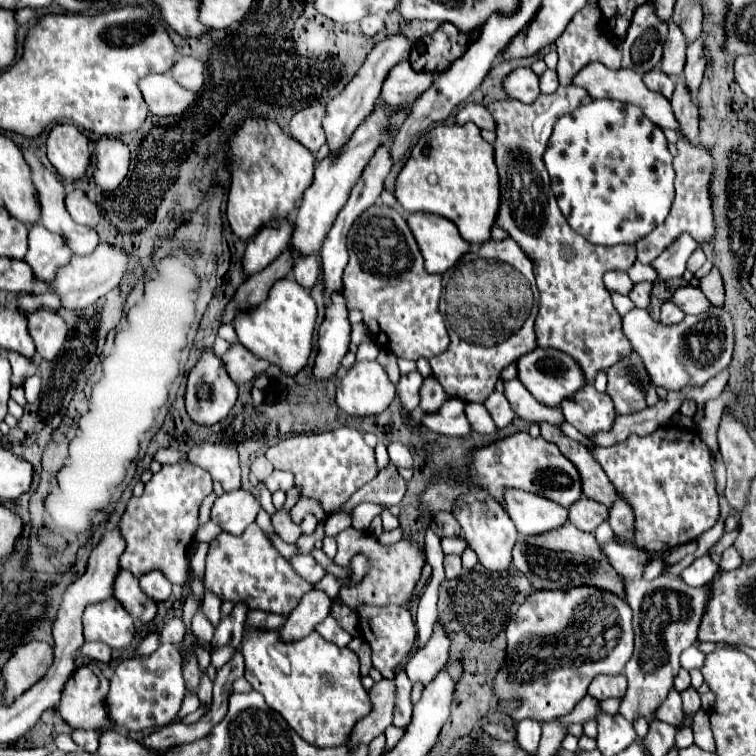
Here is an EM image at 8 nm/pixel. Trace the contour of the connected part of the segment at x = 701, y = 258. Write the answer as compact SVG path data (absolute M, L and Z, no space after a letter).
M698 247L698 249L690 255L690 259L688 259L688 271L690 271L690 273L696 273L696 271L704 265L704 261L706 261L706 255L704 255L704 251Z

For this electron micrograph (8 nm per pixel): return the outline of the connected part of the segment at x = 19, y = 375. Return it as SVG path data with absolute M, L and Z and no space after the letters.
M10 351L6 353L8 359L10 359L10 365L12 365L12 385L22 385L26 377L30 375L36 375L38 371L38 357L34 359L28 359L16 351Z

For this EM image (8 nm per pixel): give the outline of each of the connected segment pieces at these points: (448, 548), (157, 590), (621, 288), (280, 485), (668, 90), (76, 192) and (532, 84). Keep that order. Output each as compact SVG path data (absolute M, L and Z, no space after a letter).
M446 537L442 539L442 549L444 549L444 555L450 555L450 553L462 553L466 547L466 541L462 537Z
M150 571L144 577L140 577L140 587L146 597L150 597L156 603L162 603L170 597L170 581L160 571Z
M610 271L608 275L604 275L604 283L606 283L606 287L610 291L622 293L622 295L628 295L632 291L632 287L634 287L628 273L616 273L616 271Z
M272 471L272 475L264 481L264 485L274 493L276 489L280 491L288 491L294 485L294 477L288 471Z
M656 67L656 69L652 69L652 71L648 71L648 73L644 75L644 83L646 83L648 89L660 91L660 93L664 93L664 97L670 99L676 81L674 81L670 75L666 75L664 71L660 71L660 69Z
M70 189L66 193L64 205L66 205L66 211L70 213L70 217L76 223L88 225L88 227L96 227L96 223L100 219L100 211L98 211L96 203L92 203L82 189Z
M514 69L504 79L504 89L508 97L532 103L538 99L538 75L532 69Z

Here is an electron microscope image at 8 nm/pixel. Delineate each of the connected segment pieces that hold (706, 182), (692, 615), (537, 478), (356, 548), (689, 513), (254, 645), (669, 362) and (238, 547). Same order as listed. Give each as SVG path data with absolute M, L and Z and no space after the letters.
M680 139L676 143L676 147L678 147L678 157L674 157L676 197L674 197L670 215L648 237L642 237L636 243L636 257L644 265L652 263L666 247L670 247L676 241L676 237L680 237L684 233L688 233L698 245L708 245L716 237L716 221L714 221L712 199L710 199L710 183L714 179L714 157L712 157L710 149L706 149L702 145L694 145L686 139Z
M616 541L602 545L602 553L606 555L606 559L612 563L612 567L616 569L616 573L620 573L626 581L626 589L628 589L628 605L634 611L634 633L636 633L636 647L634 647L634 655L628 661L624 675L628 679L628 693L624 697L624 701L620 703L618 713L628 719L630 723L634 723L638 717L644 717L648 723L656 717L656 709L660 707L660 703L668 697L672 685L674 685L674 677L680 671L680 653L684 649L688 649L690 645L696 643L696 629L704 611L704 601L708 601L708 585L704 587L688 587L680 577L658 577L654 581L646 581L642 577L642 565L644 561L650 559L648 553L640 551L640 549L632 549L632 547L624 547Z
M516 433L512 437L496 441L490 447L474 451L472 459L474 459L472 473L462 485L458 485L458 487L446 485L448 479L444 479L440 483L432 483L426 489L426 493L422 495L422 503L420 503L424 511L430 511L430 513L438 513L442 509L450 511L452 501L458 495L468 493L468 489L472 489L472 487L486 489L500 503L504 503L504 497L502 497L504 487L516 487L516 489L524 489L524 491L542 495L550 501L560 503L566 509L582 497L582 479L580 479L576 465L562 455L562 451L558 449L556 443L544 441L542 437L532 439L528 433Z
M348 527L338 533L338 553L334 557L334 563L350 565L354 555L366 555L368 565L370 565L362 582L354 586L353 590L343 588L339 592L339 597L344 605L348 605L354 611L362 605L376 605L376 607L402 605L410 597L410 593L420 577L420 571L426 565L426 547L424 547L424 543L418 543L412 537L402 537L394 545L382 545L368 531Z
M674 425L658 427L650 435L630 435L626 441L612 445L612 447L596 447L592 449L592 457L602 465L604 473L616 485L616 489L626 497L630 507L636 515L636 533L634 543L636 547L650 551L650 553L664 553L676 545L688 543L708 531L718 519L718 495L716 495L716 481L712 471L712 453L706 443L700 439L698 431L684 429L682 431Z
M246 631L240 649L246 661L246 679L254 691L262 693L266 703L310 745L348 745L356 721L372 711L368 691L360 681L356 653L324 641L314 631L294 643L282 643L276 631Z
M634 307L622 317L622 331L644 361L650 383L666 391L680 391L688 385L702 387L708 379L726 369L732 359L734 327L730 315L720 307L712 307L704 315L686 315L678 325L660 325L648 311Z
M256 523L246 527L242 535L220 533L212 543L206 557L204 587L222 601L246 603L248 609L260 609L288 617L300 603L302 595L312 589L312 583L304 581L294 567L270 545L266 535Z

